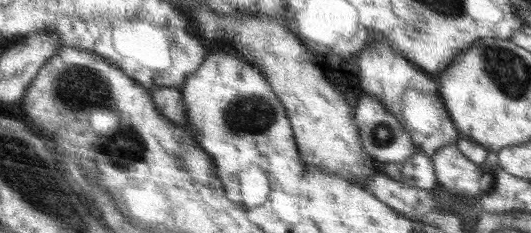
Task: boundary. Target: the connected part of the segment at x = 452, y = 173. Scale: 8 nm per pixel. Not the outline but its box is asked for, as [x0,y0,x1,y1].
[431,144,494,196]

